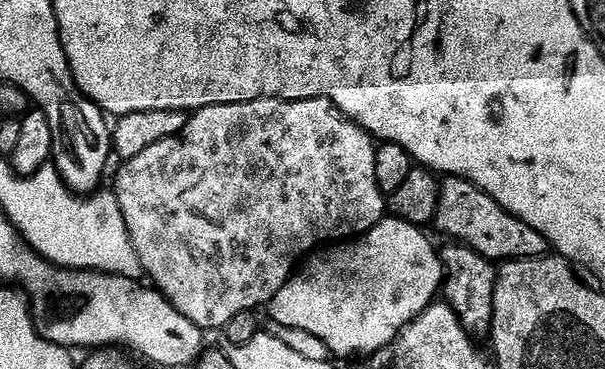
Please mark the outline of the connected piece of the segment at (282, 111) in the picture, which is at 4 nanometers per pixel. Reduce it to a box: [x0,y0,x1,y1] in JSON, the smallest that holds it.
[115,98,387,332]

